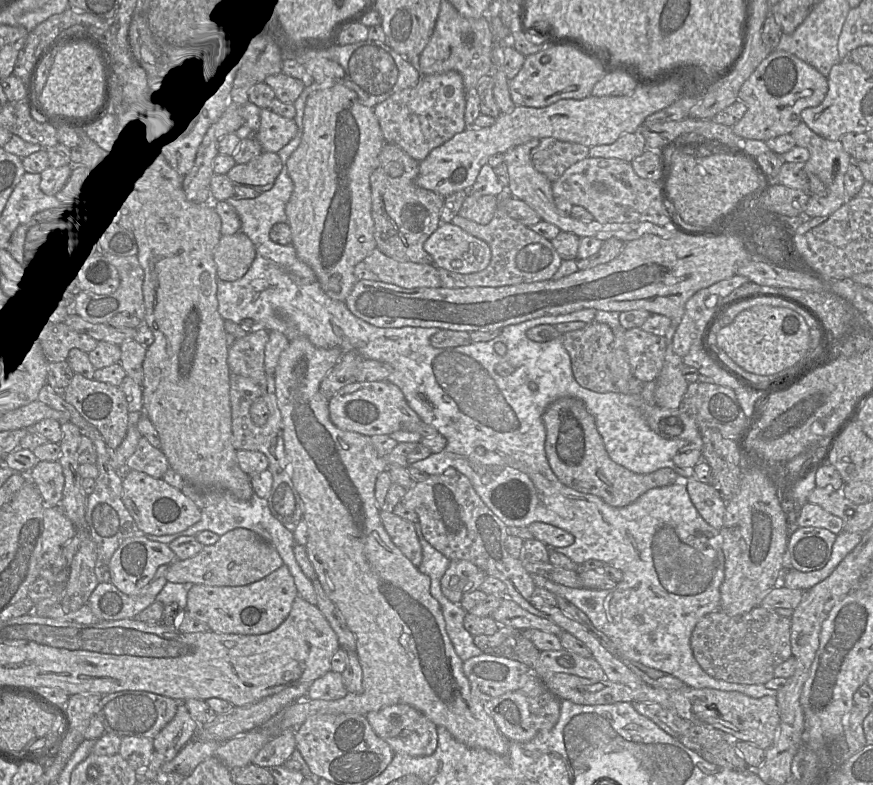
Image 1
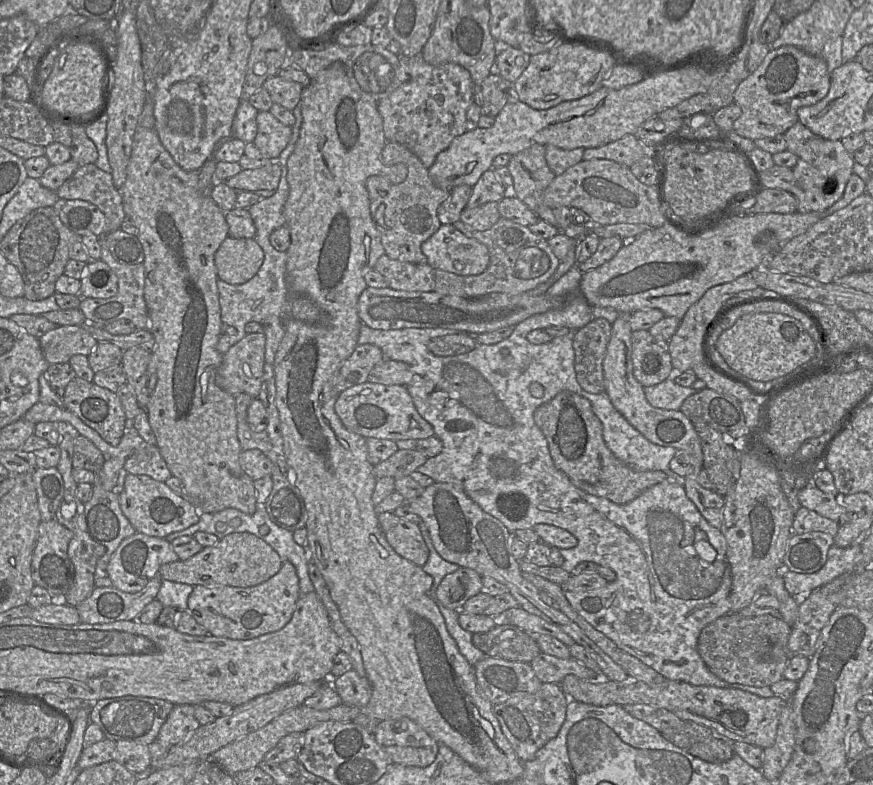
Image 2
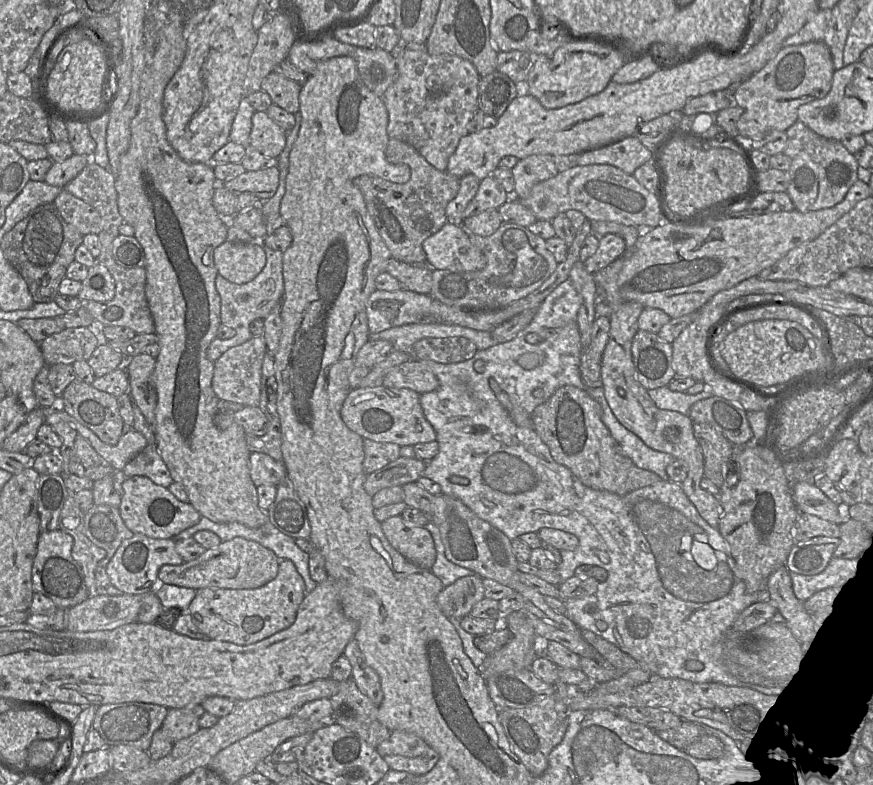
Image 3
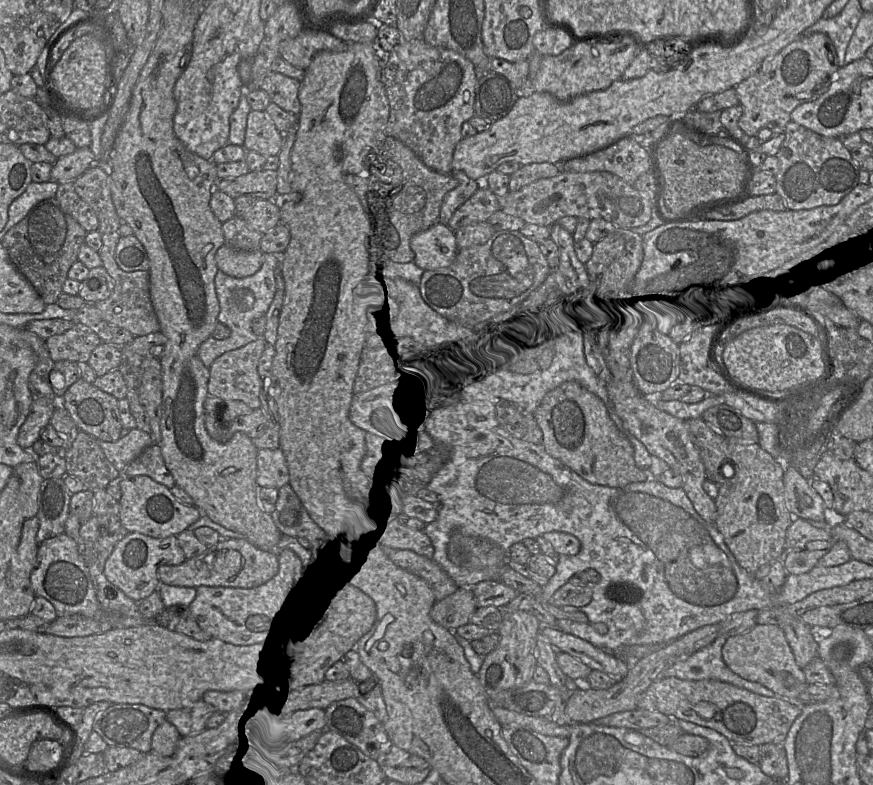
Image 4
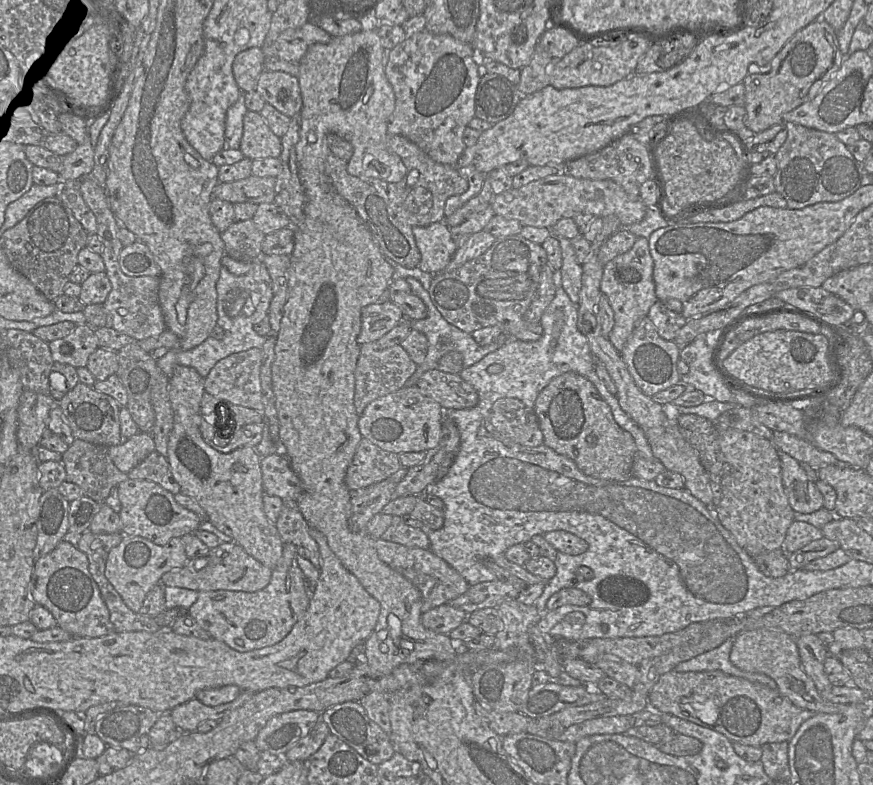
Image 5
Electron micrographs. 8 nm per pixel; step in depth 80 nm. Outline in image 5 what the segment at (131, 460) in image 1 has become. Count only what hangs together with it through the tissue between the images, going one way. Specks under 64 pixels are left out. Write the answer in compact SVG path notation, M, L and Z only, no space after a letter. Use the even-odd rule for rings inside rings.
M156 450L131 469L127 475L129 479L153 481L173 495L181 492L180 485L172 475L167 458Z

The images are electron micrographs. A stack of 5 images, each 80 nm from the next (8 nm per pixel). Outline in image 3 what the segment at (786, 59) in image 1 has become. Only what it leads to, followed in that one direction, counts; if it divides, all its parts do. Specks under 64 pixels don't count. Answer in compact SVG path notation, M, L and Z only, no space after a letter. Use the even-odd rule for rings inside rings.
M814 41L801 45L791 45L791 46L782 47L777 53L777 55L773 57L770 61L768 61L767 64L761 70L753 74L750 78L746 79L745 81L739 83L735 87L734 104L742 107L744 110L743 114L740 116L740 118L736 123L736 127L739 132L738 136L747 138L749 140L758 140L758 139L763 139L763 137L771 131L786 131L790 126L792 126L798 120L798 108L802 104L806 104L813 100L823 98L828 94L832 86L832 77L834 71L835 69L833 65L831 51L824 42Z

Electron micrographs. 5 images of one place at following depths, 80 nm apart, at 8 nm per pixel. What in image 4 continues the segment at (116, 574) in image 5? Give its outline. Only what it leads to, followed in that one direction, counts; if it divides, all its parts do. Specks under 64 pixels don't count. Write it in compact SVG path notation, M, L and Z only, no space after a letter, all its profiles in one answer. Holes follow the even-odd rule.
M129 532L115 545L107 558L104 574L112 585L138 603L158 590L161 582L157 570L161 565L180 565L185 560L176 536L153 538L138 532Z

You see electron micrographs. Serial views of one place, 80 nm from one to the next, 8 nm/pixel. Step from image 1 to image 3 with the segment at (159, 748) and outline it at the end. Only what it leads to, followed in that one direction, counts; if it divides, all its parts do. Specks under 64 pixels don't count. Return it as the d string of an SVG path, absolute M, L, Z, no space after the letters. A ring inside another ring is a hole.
M201 704L168 709L160 729L174 742L187 738L200 729L199 719L205 712Z

